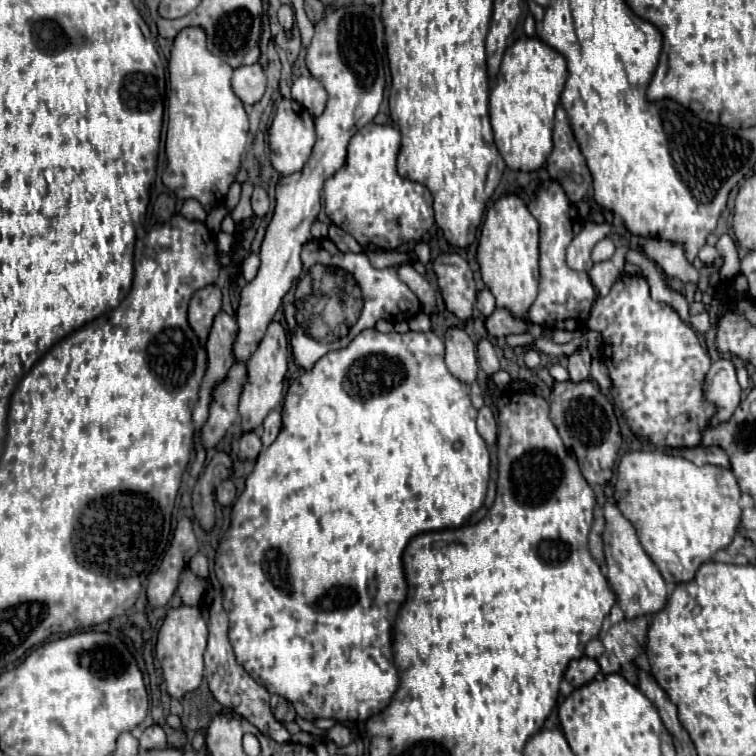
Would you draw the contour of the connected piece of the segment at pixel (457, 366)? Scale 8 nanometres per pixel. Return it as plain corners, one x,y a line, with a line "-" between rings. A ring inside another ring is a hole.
449,328
445,332
445,362
449,372
471,384
477,378
477,356
475,356
475,344
469,338
469,334
461,328

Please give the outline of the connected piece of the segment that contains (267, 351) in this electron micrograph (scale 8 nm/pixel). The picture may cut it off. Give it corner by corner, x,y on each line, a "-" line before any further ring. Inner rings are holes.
271,322
263,340
259,342
255,354
249,360
249,378
247,378
247,384
243,388
241,400
239,400
239,416
241,416
243,432
257,430
263,424
269,410
273,410
281,402
283,378
287,372
287,352
289,352
289,346
287,346
283,326
279,322

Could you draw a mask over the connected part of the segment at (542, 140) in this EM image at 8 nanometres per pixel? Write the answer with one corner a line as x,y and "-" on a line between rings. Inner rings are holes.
521,38
507,48
499,74
489,94
489,116
499,154
507,168
533,172
539,170
553,150
551,130
555,106
567,80
567,62
551,46
537,38

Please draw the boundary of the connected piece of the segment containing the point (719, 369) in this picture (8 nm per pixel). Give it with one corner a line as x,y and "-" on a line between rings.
719,358
713,362
707,378
705,378
705,398
719,406
719,412
713,416
711,426
717,426
731,418
735,408
739,406
741,386
735,378
735,364
729,358

